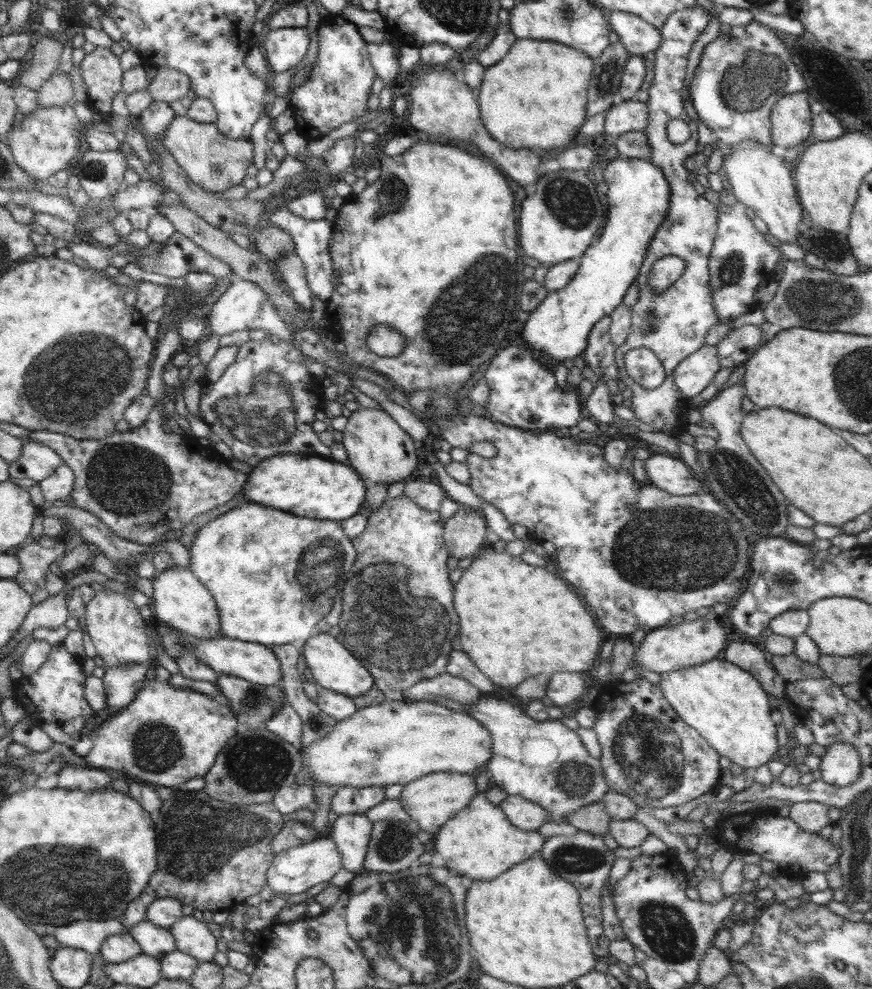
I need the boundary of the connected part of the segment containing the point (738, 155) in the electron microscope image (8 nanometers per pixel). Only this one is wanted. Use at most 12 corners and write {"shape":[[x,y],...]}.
{"shape":[[746,140],[723,158],[736,199],[775,243],[800,236],[790,167]]}

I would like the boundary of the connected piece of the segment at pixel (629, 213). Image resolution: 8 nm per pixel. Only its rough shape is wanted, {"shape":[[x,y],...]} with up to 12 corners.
{"shape":[[649,160],[603,169],[607,221],[524,344],[563,362],[623,302],[666,218]]}

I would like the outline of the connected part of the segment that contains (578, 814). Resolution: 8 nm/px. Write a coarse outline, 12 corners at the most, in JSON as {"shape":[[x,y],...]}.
{"shape":[[600,800],[568,813],[565,822],[605,836],[611,816]]}

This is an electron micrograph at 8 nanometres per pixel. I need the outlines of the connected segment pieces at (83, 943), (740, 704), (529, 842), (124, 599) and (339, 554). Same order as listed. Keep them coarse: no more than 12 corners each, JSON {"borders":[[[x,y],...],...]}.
{"borders":[[[123,916],[54,928],[60,946],[99,953],[108,936],[129,932]],[[716,658],[659,675],[678,716],[751,771],[778,746],[769,694]],[[487,790],[433,835],[445,868],[497,878],[546,836],[516,828]],[[98,586],[83,631],[104,667],[150,661],[145,618]],[[246,502],[189,569],[222,635],[318,634],[356,549],[341,523]]]}

